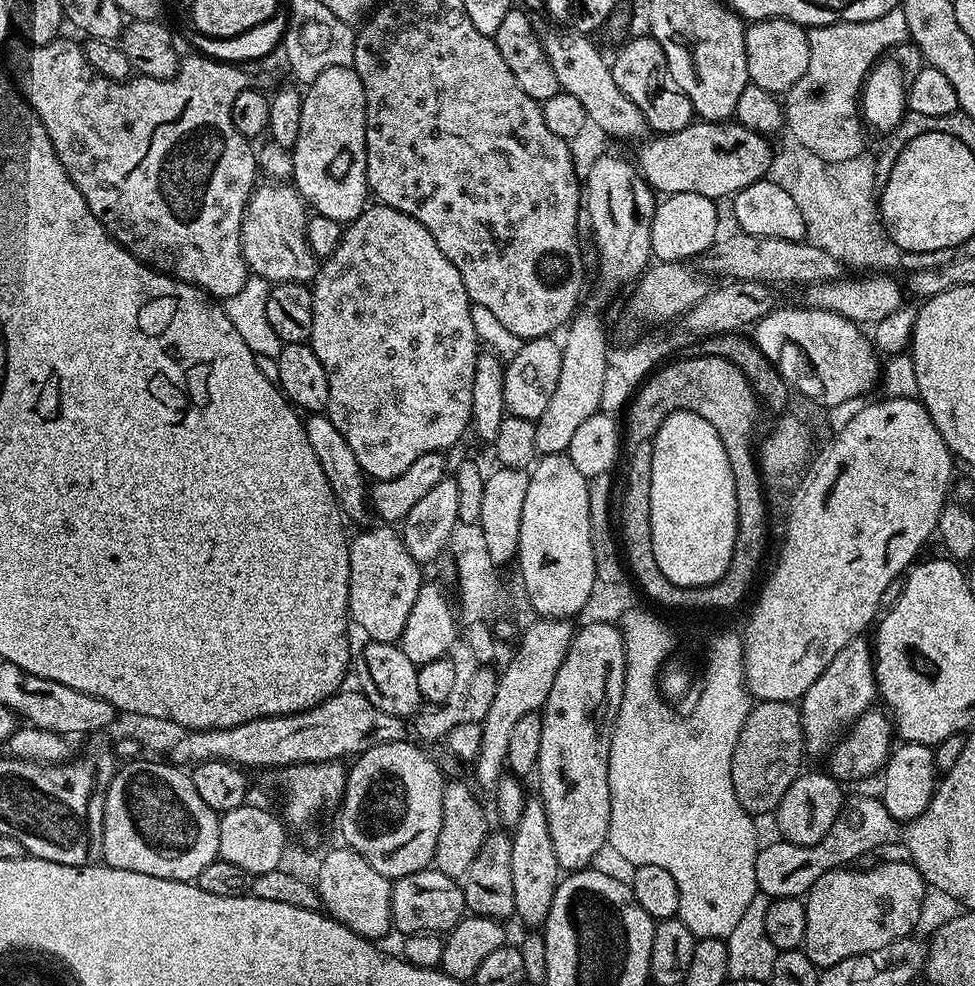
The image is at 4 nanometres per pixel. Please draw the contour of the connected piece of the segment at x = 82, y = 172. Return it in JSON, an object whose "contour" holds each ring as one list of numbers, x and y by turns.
{"contour":[[57,38,48,44,31,45,27,42,13,43,7,49,8,60,20,79,18,92,23,103,34,113,46,126,46,134,50,136,50,142,66,170,66,174,78,186,82,198,86,198,86,206,102,222,102,226,111,232,113,240,120,247,125,248,131,256,136,257,149,268,164,273,165,276,173,276,176,280,184,280,196,288,201,288,213,298,227,298,238,294,242,290,242,282,246,282,249,270,244,263,244,255,240,249,240,223,244,217,244,211,248,205,248,199,252,196,252,189,258,183,258,165,256,152,253,145,238,130,234,130,232,121,232,107,234,98,243,88,249,87,250,80,240,66,233,66,231,63,224,63,221,60,214,60,209,56,201,54,186,55,179,61,179,71,171,79,159,80,158,78,137,75,127,82,119,80,108,80,102,74,98,74,90,66,90,62,84,56,83,47,72,40]]}

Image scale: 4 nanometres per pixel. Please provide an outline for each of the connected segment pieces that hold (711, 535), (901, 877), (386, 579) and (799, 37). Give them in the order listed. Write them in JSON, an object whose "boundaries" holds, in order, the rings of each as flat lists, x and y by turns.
{"boundaries":[[[675,412,664,419,650,443,650,530,658,568,680,588,704,588,718,582,730,566,738,526,734,474,730,474,730,458,726,458,726,450,722,450,718,430,714,430,706,418,698,418,698,414]],[[892,860,889,864,879,862,872,869,857,870,852,866,835,868,832,872,822,874,806,893,806,934,802,951,823,970,842,962,842,958,850,958,858,954,866,954,870,950,878,950,878,946,886,946,903,936,911,936,917,930,920,911,924,908,924,878,916,865,911,862,903,864,900,860]],[[380,526,384,528,368,528,365,532,360,532,357,536,353,535,351,537,350,543,348,545,348,553,350,554,350,594,348,595,348,614,353,625,356,624,361,628,362,631,368,635,367,639,369,641,377,640,378,642,386,642,387,644,397,643,402,634,402,630,406,626,406,618,410,618,410,609,414,607,414,598,418,598,420,593,420,585,422,583,422,577,420,577,420,570,422,570,422,564,415,561,414,558,410,556,406,546,404,545,401,533,397,531,395,527,392,526]],[[758,20,749,23,744,29,744,41,746,42,746,66,748,67,748,79,751,83,762,86,762,90,773,94,786,94,806,74,806,66,810,66,810,42,805,25,795,24,793,20]]]}

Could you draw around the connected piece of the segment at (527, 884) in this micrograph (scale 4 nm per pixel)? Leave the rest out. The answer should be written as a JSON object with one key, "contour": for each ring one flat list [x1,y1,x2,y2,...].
{"contour":[[530,796,523,804,522,816,519,818,511,833,510,870,513,875,514,906,518,920,522,920,528,928,538,928,548,918,553,896,560,881,560,867,554,855,554,844,550,839,550,828,547,825,546,810,538,796]]}

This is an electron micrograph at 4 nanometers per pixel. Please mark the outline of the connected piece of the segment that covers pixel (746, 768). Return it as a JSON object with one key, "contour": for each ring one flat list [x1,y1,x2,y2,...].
{"contour":[[759,701,749,712,734,746,732,781,738,802,756,818,763,812,775,813,782,794,800,775,800,759,805,756,799,707,792,702]]}

